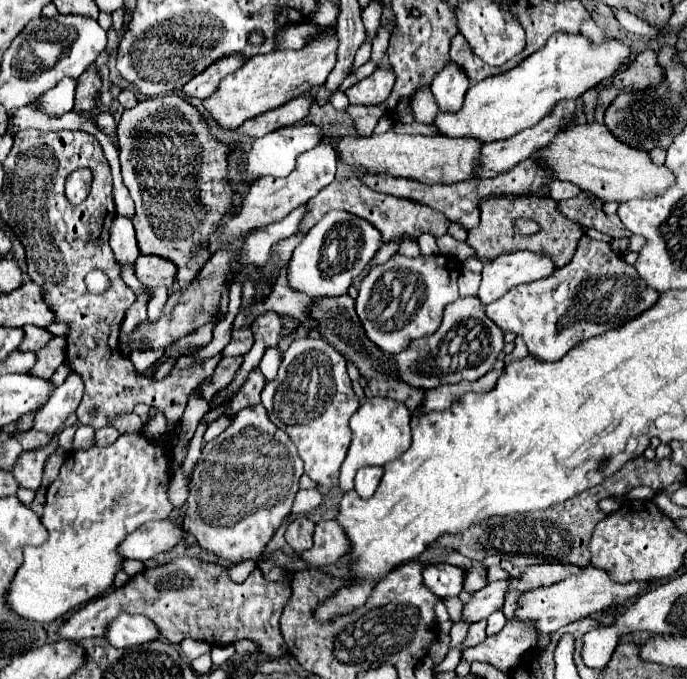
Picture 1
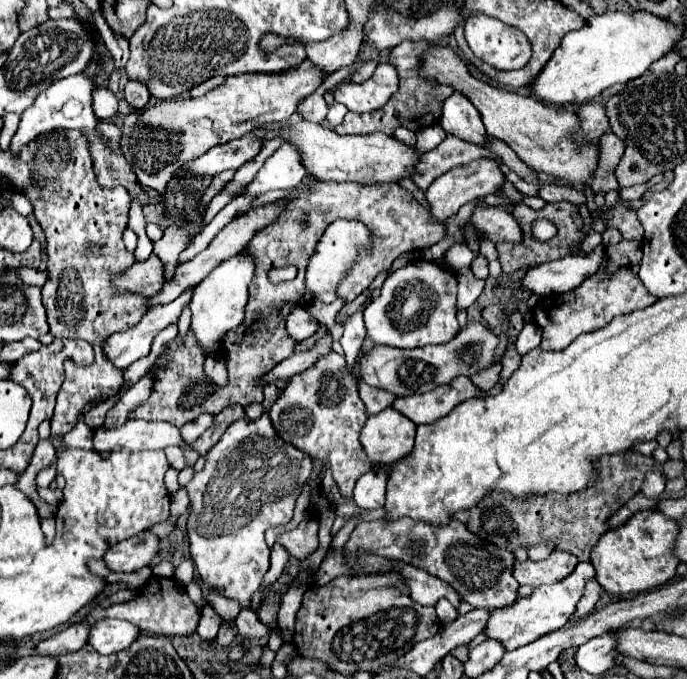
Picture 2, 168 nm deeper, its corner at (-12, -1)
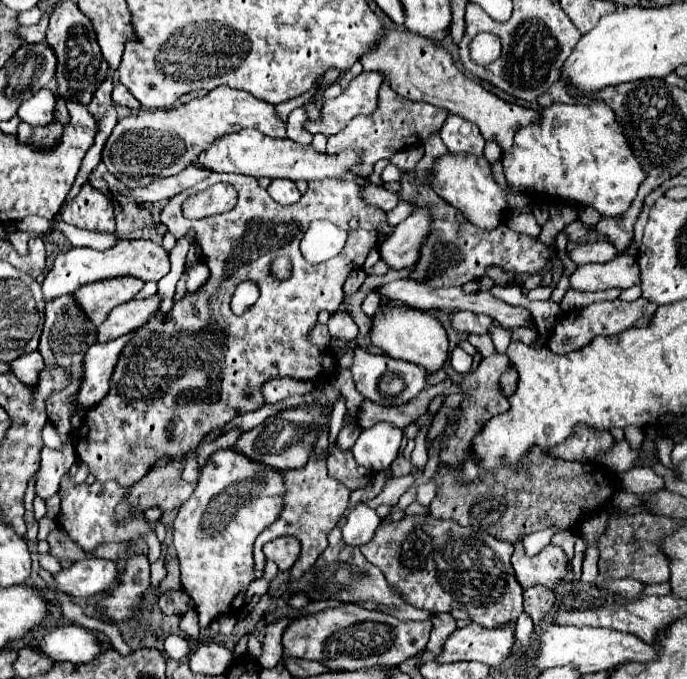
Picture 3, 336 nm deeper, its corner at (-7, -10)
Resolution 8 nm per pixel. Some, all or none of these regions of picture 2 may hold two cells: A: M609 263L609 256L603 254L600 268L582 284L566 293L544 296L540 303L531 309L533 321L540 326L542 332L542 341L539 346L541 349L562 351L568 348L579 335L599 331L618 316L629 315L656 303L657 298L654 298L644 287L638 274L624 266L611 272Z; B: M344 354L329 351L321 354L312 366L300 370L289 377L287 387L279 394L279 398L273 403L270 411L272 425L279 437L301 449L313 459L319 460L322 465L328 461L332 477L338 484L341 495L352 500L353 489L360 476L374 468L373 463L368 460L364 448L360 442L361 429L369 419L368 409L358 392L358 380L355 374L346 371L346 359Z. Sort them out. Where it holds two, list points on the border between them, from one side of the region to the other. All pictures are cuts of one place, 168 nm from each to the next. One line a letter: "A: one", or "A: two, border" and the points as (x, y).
A: one
B: one

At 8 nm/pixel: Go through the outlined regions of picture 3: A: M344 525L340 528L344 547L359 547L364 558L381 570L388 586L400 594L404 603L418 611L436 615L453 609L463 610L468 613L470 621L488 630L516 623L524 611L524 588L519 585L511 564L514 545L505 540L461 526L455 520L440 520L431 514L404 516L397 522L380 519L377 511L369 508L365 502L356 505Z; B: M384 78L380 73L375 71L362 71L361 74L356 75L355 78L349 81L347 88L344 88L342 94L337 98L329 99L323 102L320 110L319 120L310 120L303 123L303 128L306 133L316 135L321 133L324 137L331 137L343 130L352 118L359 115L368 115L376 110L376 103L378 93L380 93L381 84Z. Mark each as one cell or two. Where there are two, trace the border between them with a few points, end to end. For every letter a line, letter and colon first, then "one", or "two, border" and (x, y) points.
A: two, border (382, 519), (372, 538), (359, 547)
B: one

